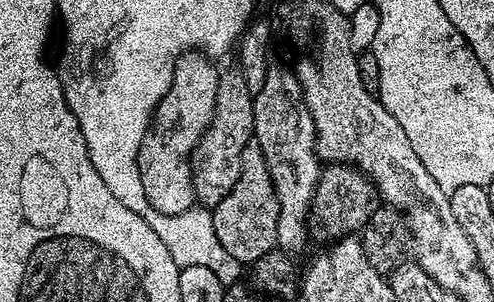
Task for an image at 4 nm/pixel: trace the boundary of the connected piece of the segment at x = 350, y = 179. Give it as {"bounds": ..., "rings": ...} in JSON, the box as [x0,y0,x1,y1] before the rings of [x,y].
{"bounds":[306,163,380,242],"rings":[[[328,163],[320,171],[319,185],[315,187],[315,198],[311,202],[306,225],[314,239],[316,236],[319,240],[334,242],[358,233],[380,207],[379,192],[362,170],[351,164]]]}

